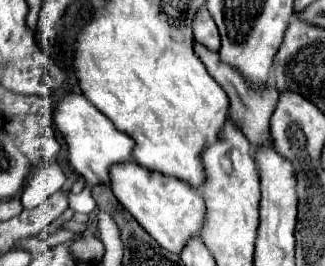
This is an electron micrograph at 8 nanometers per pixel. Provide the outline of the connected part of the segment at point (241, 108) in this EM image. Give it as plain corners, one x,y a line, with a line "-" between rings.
195,44
195,52
201,58
201,62
207,66
207,72
217,80
217,84
227,92
229,96
229,112
231,112
231,120
245,132
245,136
249,138
249,142
253,146
263,144
267,140
271,140
269,136
269,118
275,110
277,104
277,90
275,88
259,88
259,90
251,90
249,84
245,82
245,78
241,78
241,74
233,68
229,68
227,64
223,64
219,60
219,54
203,48
201,44

